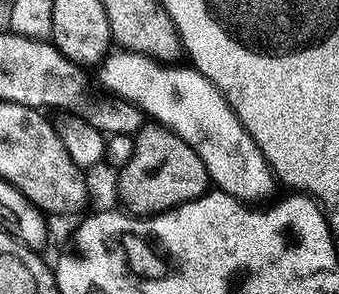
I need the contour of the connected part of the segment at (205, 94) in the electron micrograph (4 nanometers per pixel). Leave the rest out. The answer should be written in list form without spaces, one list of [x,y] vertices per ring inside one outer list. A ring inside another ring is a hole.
[[[112,50],[98,64],[99,79],[107,91],[112,91],[115,99],[123,99],[139,108],[144,116],[151,115],[156,124],[167,127],[181,141],[185,141],[201,157],[201,161],[207,170],[208,180],[218,190],[224,191],[244,201],[263,201],[274,187],[277,180],[263,156],[263,150],[249,137],[247,130],[241,125],[241,121],[233,113],[233,109],[227,104],[227,98],[220,93],[214,85],[203,76],[200,71],[190,65],[176,65],[175,63],[160,62],[149,55],[142,55],[137,51]]]

